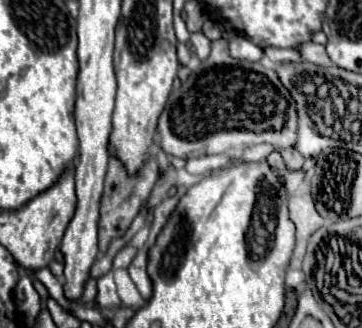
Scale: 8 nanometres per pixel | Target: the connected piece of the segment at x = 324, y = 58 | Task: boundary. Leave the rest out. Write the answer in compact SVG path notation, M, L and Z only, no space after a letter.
M306 41L306 43L300 43L296 47L296 51L300 53L300 57L304 61L310 61L310 63L316 63L316 65L332 65L332 61L328 61L328 55L326 55L326 49L324 45L318 45L314 41Z

